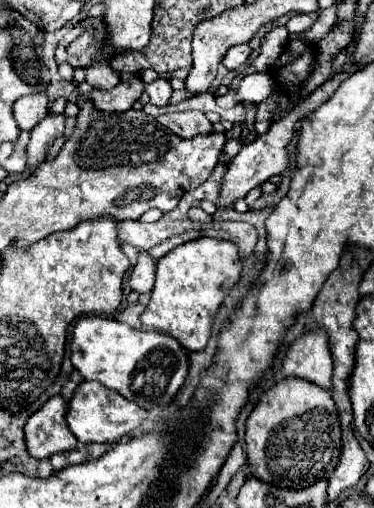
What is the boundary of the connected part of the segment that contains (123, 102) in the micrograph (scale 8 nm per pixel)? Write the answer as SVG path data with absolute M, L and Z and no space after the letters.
M135 74L130 81L122 82L110 90L90 90L88 94L80 94L76 104L82 108L84 102L90 102L98 112L126 112L140 98L142 92L144 92L144 82L140 74Z

